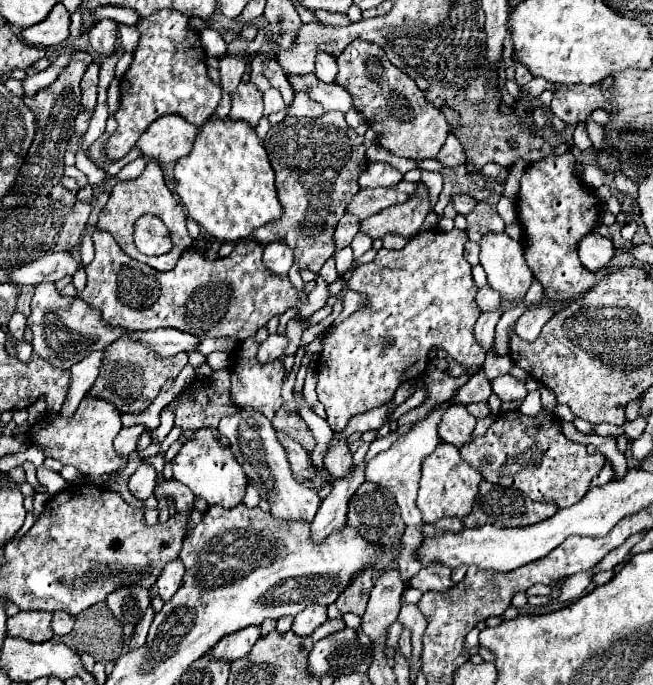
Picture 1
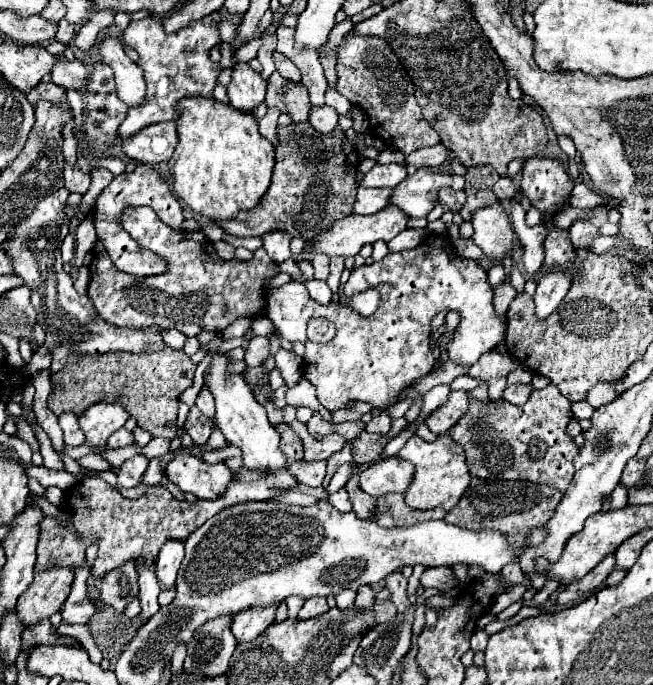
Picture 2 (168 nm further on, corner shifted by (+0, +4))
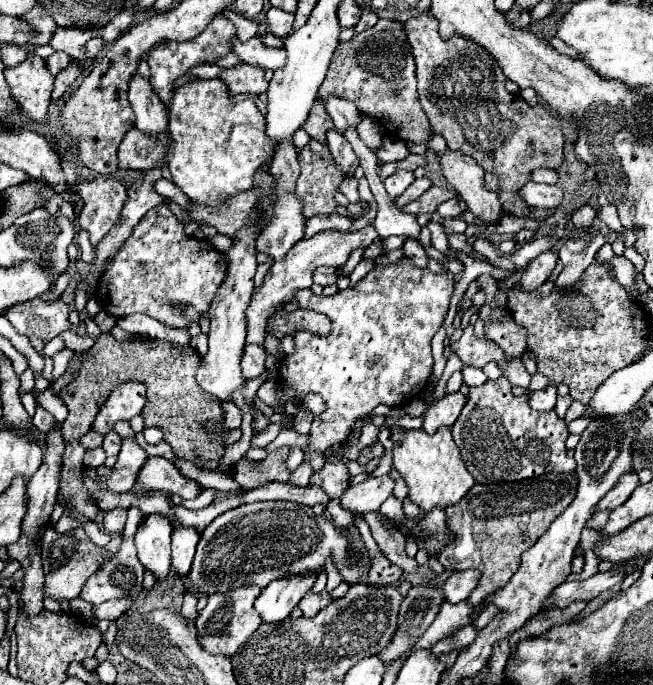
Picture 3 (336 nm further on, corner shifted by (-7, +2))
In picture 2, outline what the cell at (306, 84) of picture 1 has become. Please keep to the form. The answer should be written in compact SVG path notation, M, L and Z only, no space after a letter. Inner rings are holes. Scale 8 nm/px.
M273 51L273 61L275 61L275 67L277 67L277 71L281 73L281 77L285 77L285 79L289 79L289 81L295 81L295 83L301 81L299 69L297 69L285 55L281 55L279 51Z

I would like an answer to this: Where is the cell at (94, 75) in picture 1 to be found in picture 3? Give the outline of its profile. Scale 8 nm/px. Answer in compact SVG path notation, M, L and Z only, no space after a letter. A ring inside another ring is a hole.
M56 51L54 55L50 55L50 57L46 59L46 63L48 63L50 73L52 73L52 75L58 75L60 71L64 71L64 69L68 67L70 57L68 57L68 55L64 55L64 51Z

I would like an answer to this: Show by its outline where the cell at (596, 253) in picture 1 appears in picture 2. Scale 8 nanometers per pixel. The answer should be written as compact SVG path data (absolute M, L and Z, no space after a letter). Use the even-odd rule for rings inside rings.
M575 221L571 227L569 227L569 235L571 235L571 243L577 247L577 249L583 249L585 245L589 245L597 235L597 227L589 221Z

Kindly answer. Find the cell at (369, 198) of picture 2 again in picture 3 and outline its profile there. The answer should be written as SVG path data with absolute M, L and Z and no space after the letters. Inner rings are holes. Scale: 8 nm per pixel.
M422 177L422 179L416 179L400 197L396 197L394 199L394 205L398 207L398 209L402 209L402 207L406 207L408 203L412 203L414 199L418 199L426 189L430 189L432 187L432 183L430 183L430 179L426 179L426 177Z

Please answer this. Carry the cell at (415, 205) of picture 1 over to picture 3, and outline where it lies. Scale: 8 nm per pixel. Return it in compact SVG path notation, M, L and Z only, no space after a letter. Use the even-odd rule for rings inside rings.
M366 225L360 231L338 231L338 229L326 229L316 233L312 239L302 239L300 243L296 243L296 247L292 247L292 251L288 251L286 259L276 261L272 265L272 269L268 271L268 275L264 277L264 287L254 293L252 303L248 305L246 311L246 319L248 319L248 343L256 343L256 345L264 345L264 337L266 337L266 319L282 305L286 305L292 299L292 293L296 289L304 289L312 285L312 271L320 265L332 265L332 267L342 267L346 263L346 259L350 257L352 251L356 249L366 249L370 247L374 241L378 239L378 233L372 225Z

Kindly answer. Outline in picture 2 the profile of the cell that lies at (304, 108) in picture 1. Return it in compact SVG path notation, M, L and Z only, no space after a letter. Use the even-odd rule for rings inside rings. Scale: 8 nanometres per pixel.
M313 107L309 123L319 133L333 133L333 129L337 127L337 119L339 117L337 117L335 109L331 109L331 107Z

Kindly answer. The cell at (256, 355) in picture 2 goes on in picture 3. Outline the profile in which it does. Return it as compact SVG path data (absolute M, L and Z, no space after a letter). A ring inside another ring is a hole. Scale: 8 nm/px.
M246 345L244 347L244 359L242 359L242 371L246 379L254 379L260 377L266 367L266 349L260 345Z

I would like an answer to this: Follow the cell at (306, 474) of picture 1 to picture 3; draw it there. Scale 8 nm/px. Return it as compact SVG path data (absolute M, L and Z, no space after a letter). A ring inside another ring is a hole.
M326 461L324 467L312 475L310 485L322 487L330 497L332 495L340 497L342 491L348 487L348 481L350 481L350 475L348 475L348 469L342 461L338 461L338 463Z

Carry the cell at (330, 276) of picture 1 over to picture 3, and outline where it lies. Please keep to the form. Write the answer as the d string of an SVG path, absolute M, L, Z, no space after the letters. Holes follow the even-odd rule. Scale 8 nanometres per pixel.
M318 267L314 271L314 283L326 287L326 285L334 285L336 283L336 269L334 267Z

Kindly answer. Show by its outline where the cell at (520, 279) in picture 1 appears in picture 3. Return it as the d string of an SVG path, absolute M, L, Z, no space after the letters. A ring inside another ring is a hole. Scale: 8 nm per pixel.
M446 149L444 155L440 157L440 165L442 165L444 177L466 201L468 211L476 219L488 225L494 225L502 219L504 215L502 203L496 193L484 187L484 179L482 179L484 169L480 169L480 165L472 157L462 155L460 151Z

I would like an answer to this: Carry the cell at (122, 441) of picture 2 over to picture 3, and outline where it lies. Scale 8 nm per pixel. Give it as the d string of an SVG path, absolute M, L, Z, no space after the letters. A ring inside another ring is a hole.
M110 431L110 433L104 437L104 443L102 443L106 455L118 455L120 445L122 445L122 437L120 437L118 433L114 433L114 431Z

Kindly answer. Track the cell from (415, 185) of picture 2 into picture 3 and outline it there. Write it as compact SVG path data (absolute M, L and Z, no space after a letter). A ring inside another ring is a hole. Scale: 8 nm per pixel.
M450 199L450 201L444 201L442 205L438 205L438 211L436 211L438 217L446 219L446 217L456 217L460 215L460 207L458 207L458 199Z

